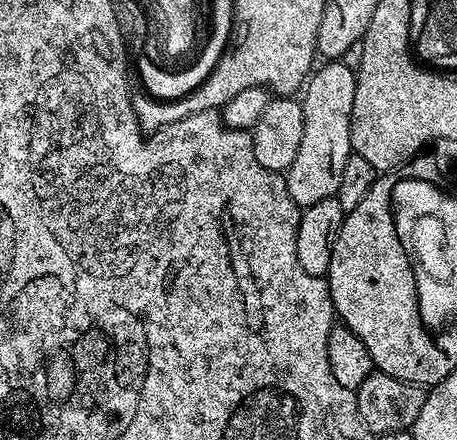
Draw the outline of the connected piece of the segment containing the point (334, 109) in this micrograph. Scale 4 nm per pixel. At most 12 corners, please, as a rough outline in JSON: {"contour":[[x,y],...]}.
{"contour":[[340,60],[303,87],[303,140],[284,175],[302,208],[337,197],[356,73]]}

